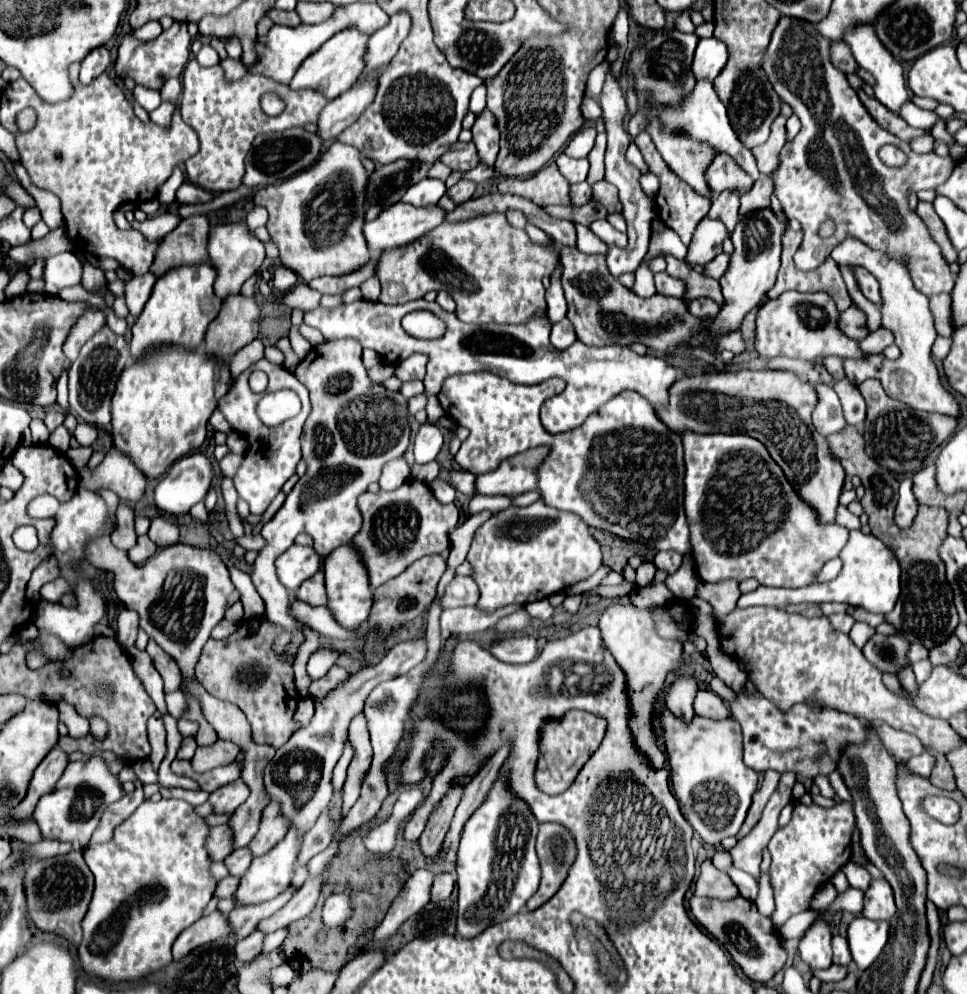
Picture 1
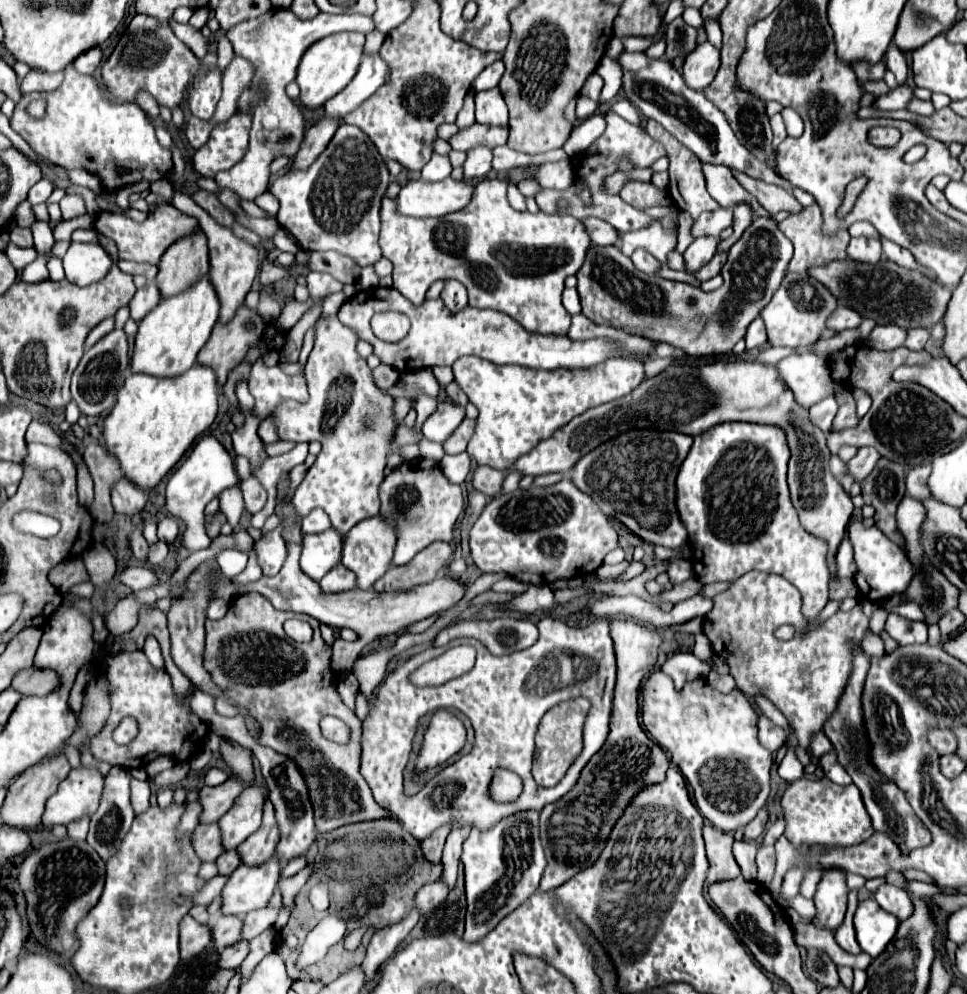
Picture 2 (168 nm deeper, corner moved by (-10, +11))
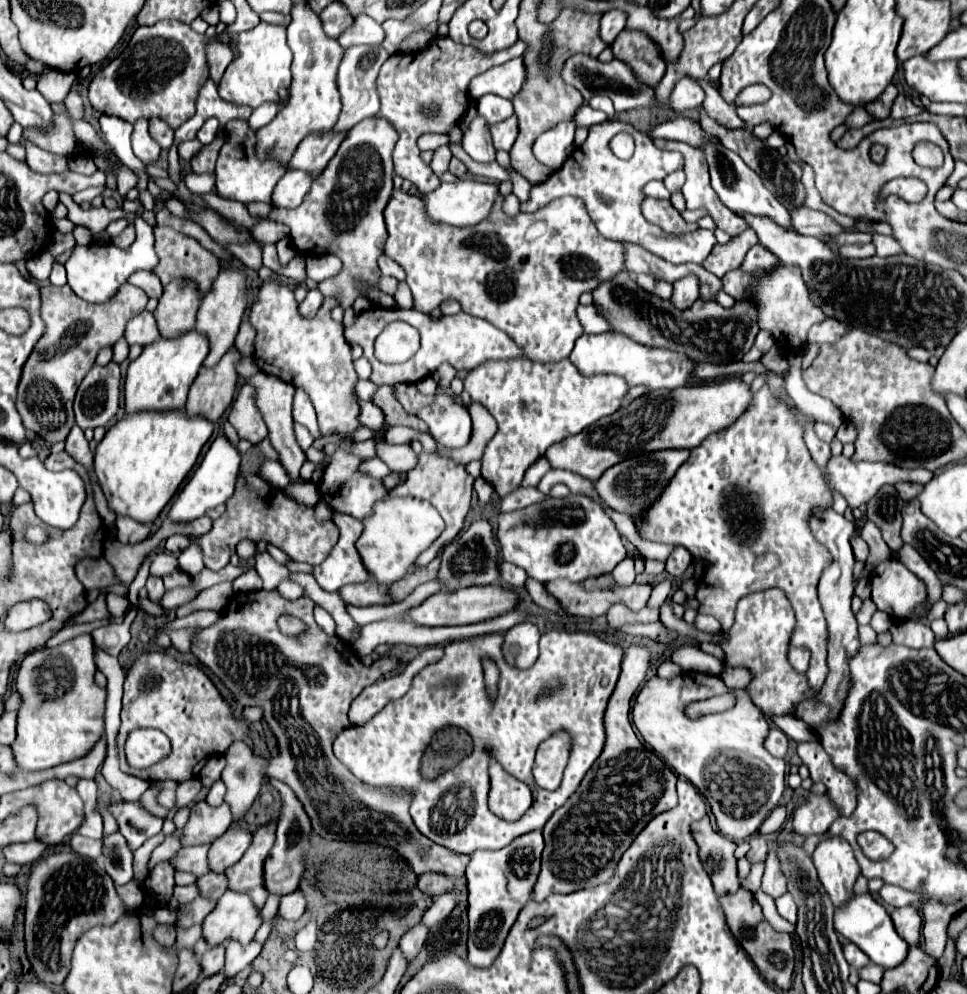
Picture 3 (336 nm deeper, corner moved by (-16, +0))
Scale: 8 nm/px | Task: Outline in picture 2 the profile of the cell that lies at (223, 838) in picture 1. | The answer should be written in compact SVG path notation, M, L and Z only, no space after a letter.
M218 823L198 825L192 835L192 845L202 861L216 861L220 857L220 853L224 851L222 833L220 833Z

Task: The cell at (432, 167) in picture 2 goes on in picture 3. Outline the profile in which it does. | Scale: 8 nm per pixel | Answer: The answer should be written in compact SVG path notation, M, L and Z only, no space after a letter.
M440 146L434 150L434 156L432 156L432 162L430 162L430 168L434 170L434 174L442 174L448 170L448 162L452 158L452 152L448 146Z

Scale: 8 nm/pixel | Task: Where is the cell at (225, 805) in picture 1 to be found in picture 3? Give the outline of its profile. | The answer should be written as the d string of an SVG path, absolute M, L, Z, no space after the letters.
M196 802L190 808L190 818L186 826L180 830L182 846L198 846L212 844L218 836L222 836L232 824L232 812L228 804L208 806L206 802Z

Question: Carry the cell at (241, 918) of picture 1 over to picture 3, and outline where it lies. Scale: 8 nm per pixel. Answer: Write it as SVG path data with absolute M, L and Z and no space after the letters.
M224 946L208 948L204 956L200 958L200 966L202 966L204 976L214 976L216 972L220 972L224 966Z

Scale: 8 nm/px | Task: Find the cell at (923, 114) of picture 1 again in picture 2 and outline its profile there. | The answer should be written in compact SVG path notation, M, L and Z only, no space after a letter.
M900 85L898 89L882 95L876 99L876 107L882 111L894 111L894 109L908 109L910 101L914 99L914 91L910 89L910 85Z

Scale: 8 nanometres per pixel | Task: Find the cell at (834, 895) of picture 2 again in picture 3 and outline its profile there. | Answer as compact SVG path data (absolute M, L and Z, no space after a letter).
M828 836L828 840L820 840L812 860L822 886L830 894L834 906L840 908L854 894L854 882L860 874L852 846L840 836Z

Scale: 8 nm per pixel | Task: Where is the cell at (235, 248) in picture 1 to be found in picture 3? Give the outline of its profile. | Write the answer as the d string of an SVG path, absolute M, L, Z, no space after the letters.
M224 266L212 284L212 290L202 298L202 304L198 308L196 330L208 336L208 346L210 346L210 352L204 360L206 368L216 366L218 360L234 346L234 338L238 334L238 326L242 322L244 310L246 310L246 276L240 268Z

